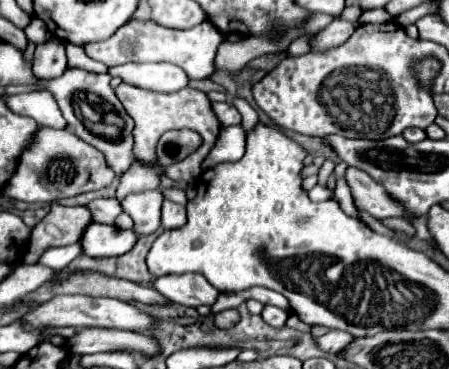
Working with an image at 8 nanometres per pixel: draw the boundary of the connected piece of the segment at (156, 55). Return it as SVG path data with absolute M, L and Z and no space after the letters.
M129 20L109 40L85 44L83 50L87 56L107 64L109 68L127 62L171 62L181 66L189 78L209 78L215 70L215 54L221 42L223 34L219 34L219 30L209 22L187 30L175 30L163 28L155 20Z

